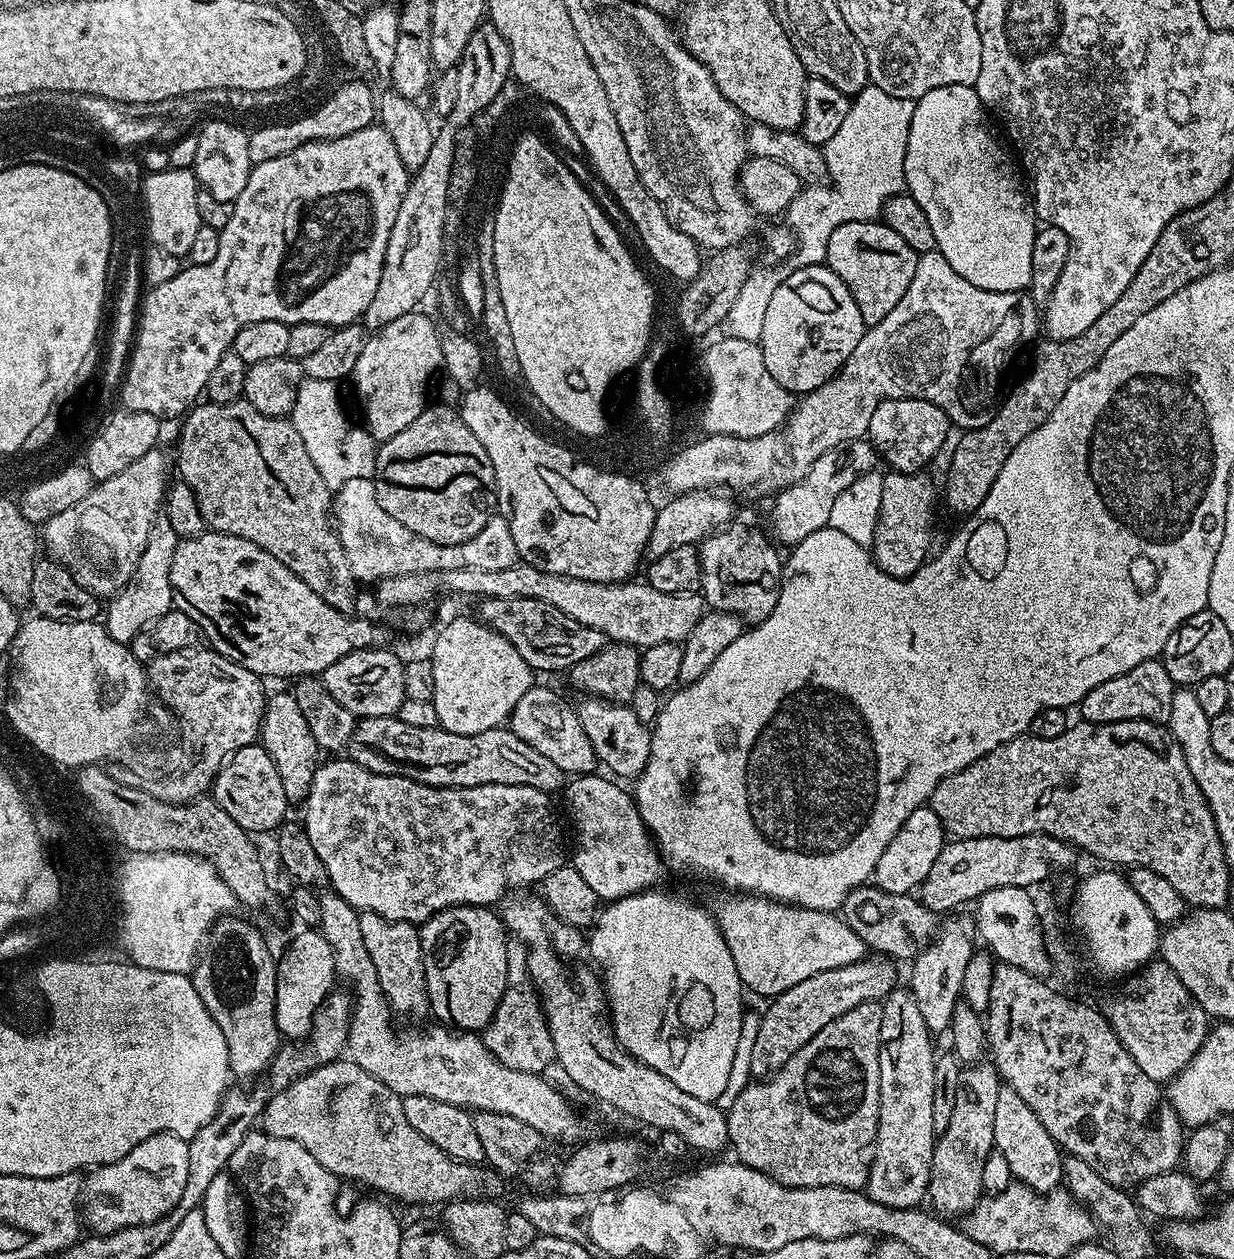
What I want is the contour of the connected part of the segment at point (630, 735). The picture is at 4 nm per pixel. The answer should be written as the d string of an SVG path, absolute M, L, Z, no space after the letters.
M584 698L578 704L580 730L585 741L592 743L596 756L616 776L639 778L652 753L652 734L649 725L639 721L631 707L609 704L606 700Z

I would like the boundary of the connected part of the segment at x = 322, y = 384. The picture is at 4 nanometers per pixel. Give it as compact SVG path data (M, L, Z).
M301 380L296 401L290 413L294 430L310 454L310 462L322 474L322 482L330 490L340 488L350 478L372 480L376 476L377 441L369 432L364 431L359 423L351 424L344 408L340 405L340 396L336 393L337 381L334 380Z

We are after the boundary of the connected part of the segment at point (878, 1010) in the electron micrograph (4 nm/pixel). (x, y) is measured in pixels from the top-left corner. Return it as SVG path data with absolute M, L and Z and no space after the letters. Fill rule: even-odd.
M877 1001L862 1002L853 1009L847 1010L829 1025L818 1030L798 1054L794 1054L777 1072L767 1078L757 1079L756 1084L748 1084L732 1100L732 1109L727 1109L728 1143L731 1151L736 1151L735 1159L739 1163L750 1166L762 1174L766 1174L774 1182L787 1188L817 1188L818 1186L838 1186L839 1188L863 1189L868 1182L868 1166L870 1163L866 1153L873 1147L876 1138L876 1127L880 1121L880 1075L878 1074L878 1054L880 1053L880 1031L882 1030L882 1007Z

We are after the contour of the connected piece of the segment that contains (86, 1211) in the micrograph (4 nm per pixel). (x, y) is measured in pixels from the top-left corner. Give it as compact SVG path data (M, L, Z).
M163 1132L157 1136L146 1138L126 1158L113 1164L101 1164L87 1173L82 1180L82 1220L88 1224L93 1233L105 1234L117 1232L123 1228L149 1224L162 1218L182 1198L182 1190L186 1190L186 1174L188 1173L188 1141L179 1136Z

